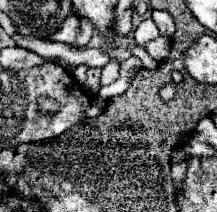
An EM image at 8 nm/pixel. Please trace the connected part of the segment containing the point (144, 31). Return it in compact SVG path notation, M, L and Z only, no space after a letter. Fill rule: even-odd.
M147 18L135 30L135 46L141 46L145 50L147 42L151 42L151 38L159 38L159 30L157 30L155 22L151 18Z

